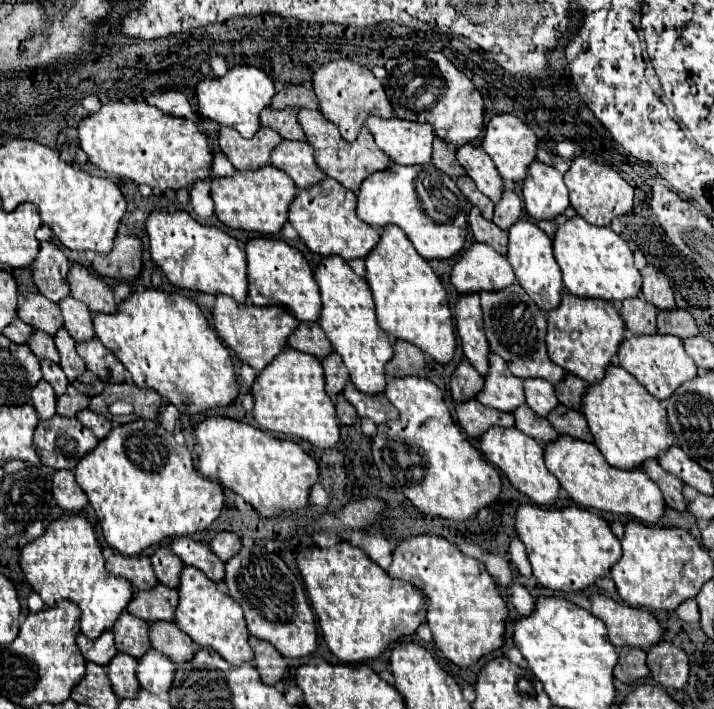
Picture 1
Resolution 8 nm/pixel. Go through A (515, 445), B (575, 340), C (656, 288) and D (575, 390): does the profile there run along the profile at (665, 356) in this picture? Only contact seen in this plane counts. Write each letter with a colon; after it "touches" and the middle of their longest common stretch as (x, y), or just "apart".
A: apart
B: touches (620, 343)
C: apart
D: apart

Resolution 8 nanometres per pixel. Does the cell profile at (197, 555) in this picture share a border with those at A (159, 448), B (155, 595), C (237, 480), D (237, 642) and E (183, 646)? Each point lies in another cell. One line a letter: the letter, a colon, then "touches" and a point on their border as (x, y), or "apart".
A: touches (179, 535)
B: apart
C: apart
D: touches (201, 571)
E: apart

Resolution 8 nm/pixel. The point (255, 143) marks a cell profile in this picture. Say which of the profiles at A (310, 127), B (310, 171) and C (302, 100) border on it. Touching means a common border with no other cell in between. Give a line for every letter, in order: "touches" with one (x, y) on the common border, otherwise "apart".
A: apart
B: touches (272, 149)
C: apart

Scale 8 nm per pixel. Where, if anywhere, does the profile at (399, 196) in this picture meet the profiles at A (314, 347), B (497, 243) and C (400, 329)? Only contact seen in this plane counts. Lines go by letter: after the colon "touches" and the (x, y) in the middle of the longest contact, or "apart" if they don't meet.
A: apart
B: touches (467, 218)
C: touches (407, 239)

